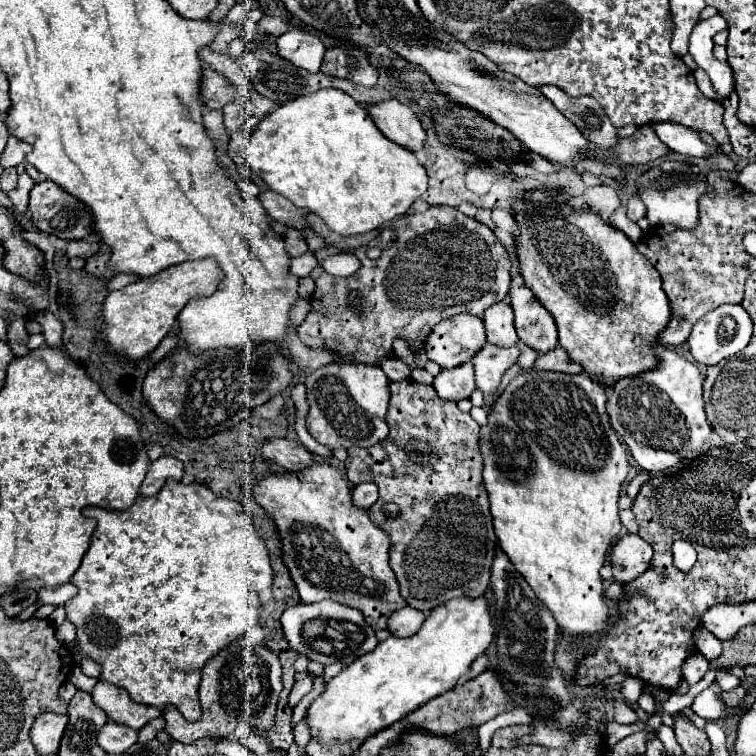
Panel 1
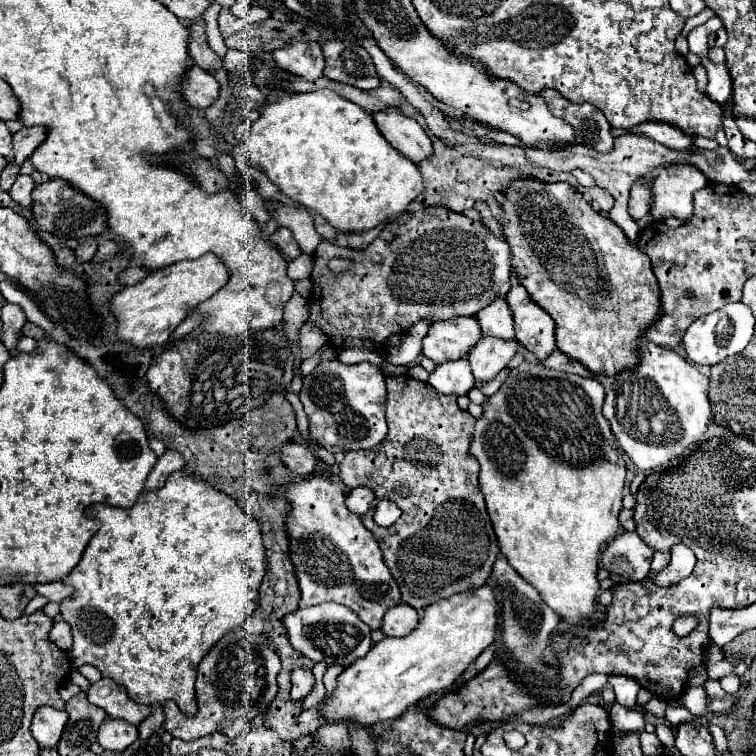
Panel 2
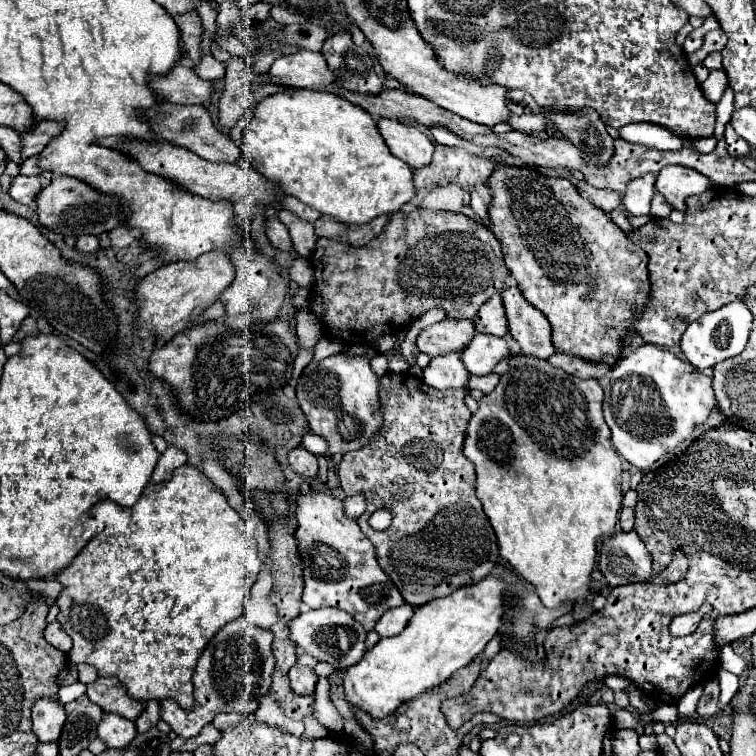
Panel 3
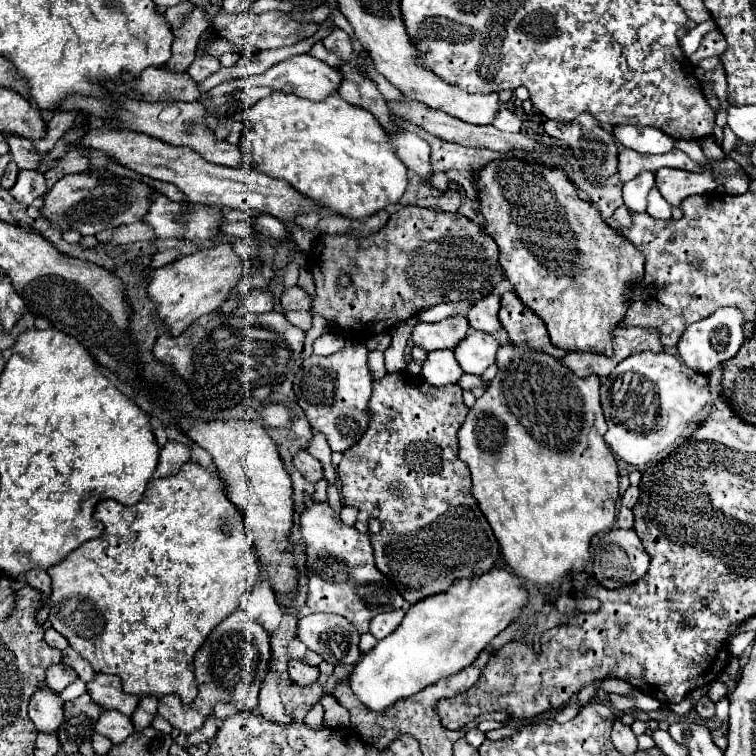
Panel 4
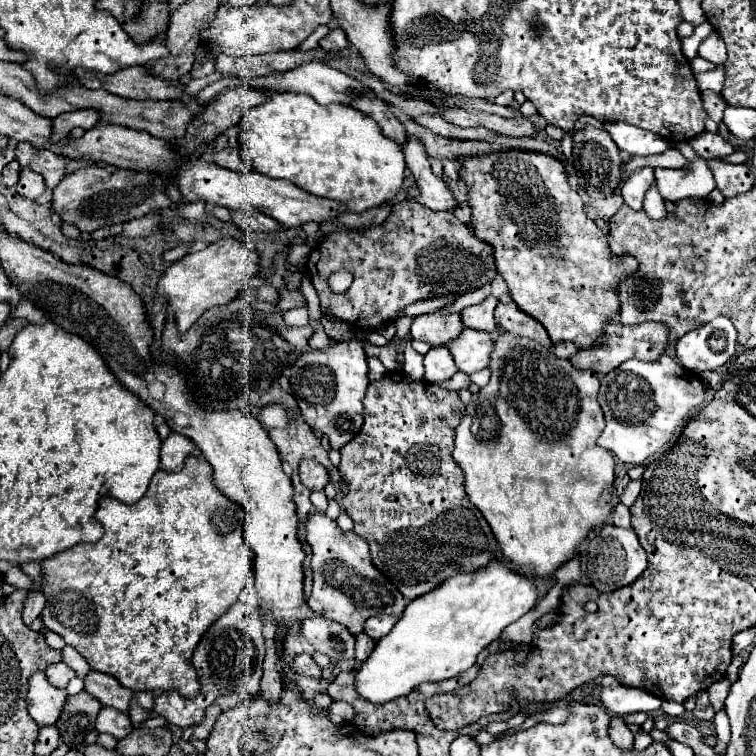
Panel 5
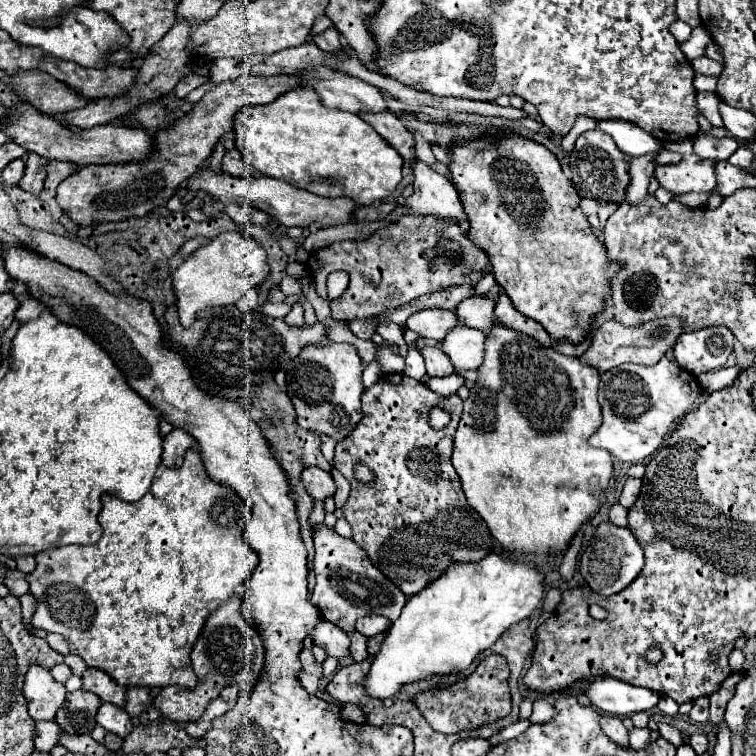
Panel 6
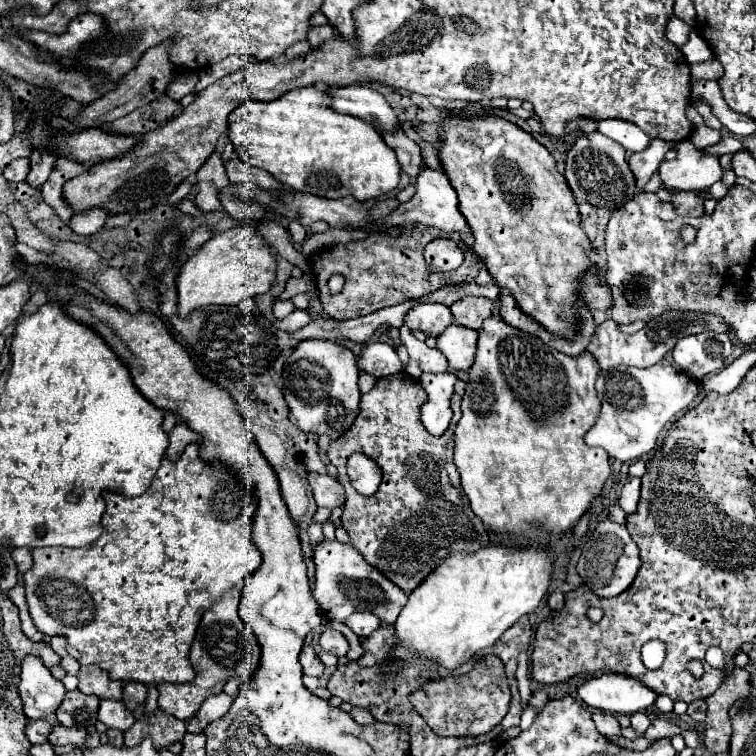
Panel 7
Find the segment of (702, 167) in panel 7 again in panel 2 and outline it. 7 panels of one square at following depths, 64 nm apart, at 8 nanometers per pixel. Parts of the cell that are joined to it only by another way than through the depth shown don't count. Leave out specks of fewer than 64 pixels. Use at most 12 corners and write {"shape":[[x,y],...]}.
{"shape":[[670,164],[652,180],[652,218],[692,216],[692,196],[708,178]]}

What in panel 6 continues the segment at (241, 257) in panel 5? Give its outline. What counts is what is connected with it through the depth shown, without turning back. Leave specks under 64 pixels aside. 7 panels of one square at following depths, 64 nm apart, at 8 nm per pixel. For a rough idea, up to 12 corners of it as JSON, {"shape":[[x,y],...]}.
{"shape":[[222,232],[172,274],[180,324],[236,304],[270,274],[266,250]]}

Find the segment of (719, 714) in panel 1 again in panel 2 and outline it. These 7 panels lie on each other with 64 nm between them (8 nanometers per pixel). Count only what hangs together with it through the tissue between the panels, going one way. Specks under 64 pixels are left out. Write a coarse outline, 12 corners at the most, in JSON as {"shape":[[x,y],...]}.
{"shape":[[692,686],[682,696],[682,708],[701,717],[706,714],[706,692]]}

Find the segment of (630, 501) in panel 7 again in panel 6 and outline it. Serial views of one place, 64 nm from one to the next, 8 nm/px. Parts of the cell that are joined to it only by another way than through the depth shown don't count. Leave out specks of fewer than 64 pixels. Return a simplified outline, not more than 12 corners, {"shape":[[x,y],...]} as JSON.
{"shape":[[628,478],[618,502],[630,510],[640,494],[640,480]]}

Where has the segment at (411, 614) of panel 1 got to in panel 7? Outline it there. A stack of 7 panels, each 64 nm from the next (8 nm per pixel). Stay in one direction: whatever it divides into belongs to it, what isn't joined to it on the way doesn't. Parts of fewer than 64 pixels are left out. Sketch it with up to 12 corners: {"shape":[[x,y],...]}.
{"shape":[[354,612],[346,624],[356,636],[372,634],[380,626],[378,616]]}

